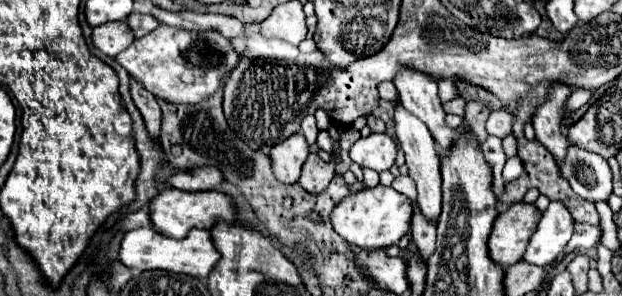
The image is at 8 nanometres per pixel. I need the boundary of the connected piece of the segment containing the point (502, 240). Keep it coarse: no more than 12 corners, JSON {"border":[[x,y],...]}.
{"border":[[514,203],[494,221],[490,259],[502,267],[522,259],[542,213]]}

